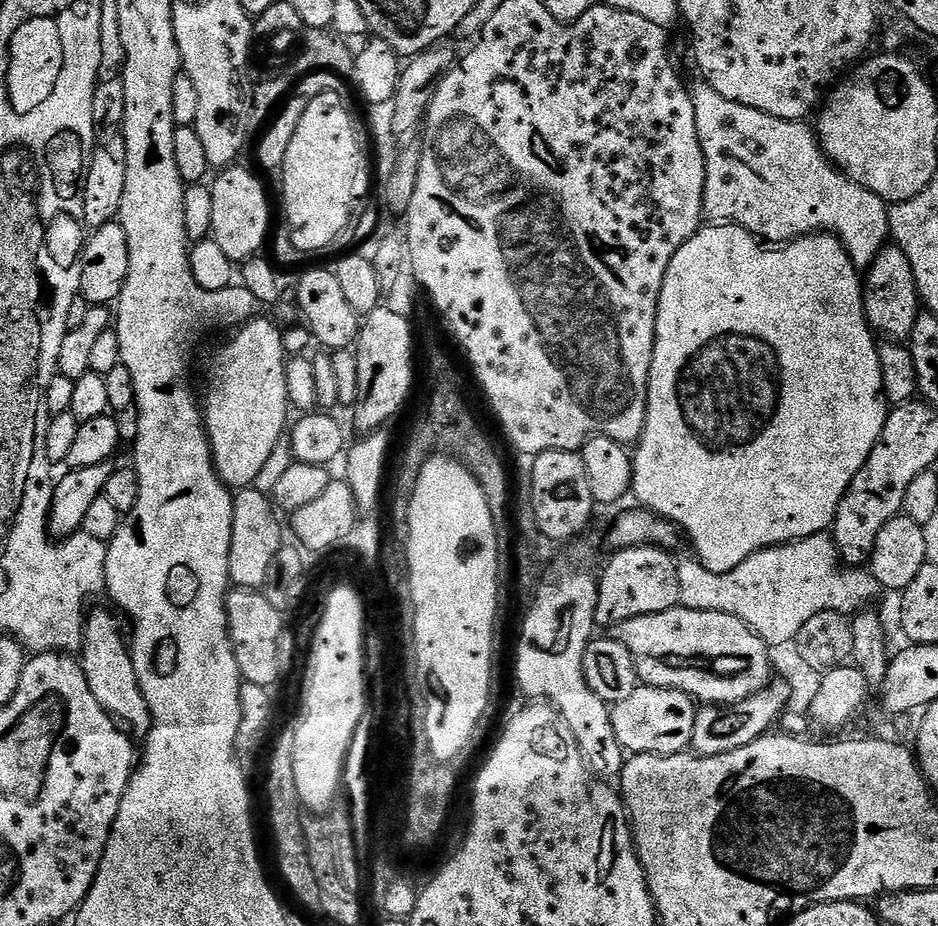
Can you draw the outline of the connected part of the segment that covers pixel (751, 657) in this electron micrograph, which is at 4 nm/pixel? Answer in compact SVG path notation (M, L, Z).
M677 606L665 612L646 614L617 624L614 636L622 642L622 646L626 646L626 650L630 650L641 685L649 688L673 688L685 692L704 706L737 704L758 694L758 690L768 687L774 679L772 660L768 657L769 645L765 644L762 638L758 638L758 634L750 631L741 620L730 614L703 612Z

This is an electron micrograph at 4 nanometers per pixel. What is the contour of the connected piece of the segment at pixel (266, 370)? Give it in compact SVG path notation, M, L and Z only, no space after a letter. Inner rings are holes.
M264 319L249 320L231 333L232 341L212 360L212 369L208 372L208 389L204 396L202 392L202 415L204 428L208 431L208 444L212 447L212 465L215 466L220 480L232 490L254 484L259 470L274 448L282 442L283 436L280 435L283 432L285 435L286 425L289 423L284 336L270 321Z

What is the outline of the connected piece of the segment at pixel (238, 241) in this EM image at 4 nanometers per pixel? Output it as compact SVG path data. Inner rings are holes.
M229 166L217 171L216 181L211 181L214 214L210 238L233 262L251 260L261 251L268 236L268 196L260 185L261 177L255 171L247 172L241 166Z

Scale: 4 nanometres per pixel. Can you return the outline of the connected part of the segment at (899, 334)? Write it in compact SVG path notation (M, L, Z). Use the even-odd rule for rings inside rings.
M885 246L874 262L862 276L864 290L864 317L868 320L868 326L873 333L880 332L892 342L904 342L909 339L914 330L915 320L922 313L922 301L916 293L914 282L914 270L910 266L910 260L902 250L895 246Z

